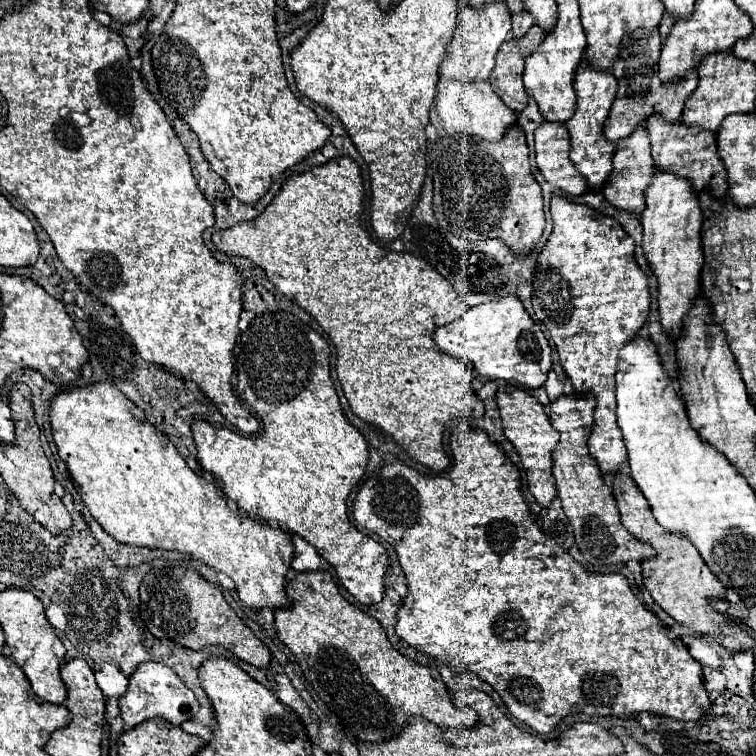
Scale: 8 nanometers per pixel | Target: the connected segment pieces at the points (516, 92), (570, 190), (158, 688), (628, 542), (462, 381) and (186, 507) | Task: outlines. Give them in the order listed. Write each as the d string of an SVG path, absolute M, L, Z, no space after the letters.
M531 27L523 39L515 39L515 43L507 39L497 51L497 61L489 75L489 83L499 99L517 113L521 113L529 101L521 79L525 59L539 49L543 39L543 31L539 31L539 27Z
M541 123L535 131L535 159L545 181L569 197L579 197L587 185L569 159L569 133L567 127L557 123Z
M141 663L129 679L127 693L123 697L119 697L119 709L121 709L121 717L127 725L127 729L133 729L139 723L143 723L147 719L155 719L155 717L161 717L163 721L179 727L181 723L191 721L197 715L199 701L195 699L193 691L189 691L183 685L183 681L177 677L177 673L173 669L169 669L167 665Z
M559 397L551 403L551 425L559 431L561 439L553 453L553 477L557 481L559 499L563 503L563 511L573 525L573 535L577 547L585 561L591 567L601 565L617 565L627 561L643 561L655 555L651 547L639 543L621 523L621 515L617 509L617 501L611 495L609 485L599 475L595 463L591 463L591 455L587 451L587 439L591 435L593 425L593 409L595 401L591 397Z
M339 157L291 177L257 219L215 233L213 243L225 255L241 255L259 265L281 295L305 309L323 327L335 345L337 375L353 413L391 435L413 461L441 471L449 463L441 445L445 423L485 415L483 403L471 389L471 363L465 365L461 359L445 357L433 347L431 339L437 327L459 319L467 307L423 259L395 253L369 237L361 223L363 195L359 165L349 157Z
M95 383L63 391L51 401L49 415L59 457L65 461L73 485L77 491L97 491L95 519L113 539L127 545L179 551L203 561L207 567L231 577L241 603L253 611L275 611L293 605L287 597L287 571L291 571L295 555L291 535L233 511L221 491L191 471L169 437L157 431L115 385Z

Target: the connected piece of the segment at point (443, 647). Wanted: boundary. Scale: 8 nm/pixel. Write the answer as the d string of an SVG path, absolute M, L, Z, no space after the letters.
M469 429L457 435L451 435L451 455L455 457L455 467L445 477L423 475L413 471L401 461L391 461L389 465L377 469L361 485L355 497L355 505L353 505L355 521L395 549L409 585L409 595L403 599L403 605L397 611L397 619L399 619L395 625L397 635L403 641L407 641L409 647L425 653L429 659L435 659L453 671L459 671L459 669L473 671L479 679L489 683L501 695L501 699L505 701L513 717L529 725L539 735L549 735L571 713L585 713L585 715L597 715L597 717L623 717L623 719L635 719L639 713L651 713L651 715L665 715L681 721L699 721L705 715L705 711L711 709L711 701L703 683L701 663L689 655L687 647L681 641L677 643L669 627L665 627L651 611L647 611L639 603L627 579L619 573L597 575L583 569L567 551L563 551L551 537L547 537L535 525L535 521L529 515L529 507L521 495L519 471L487 439L487 435L481 429Z

